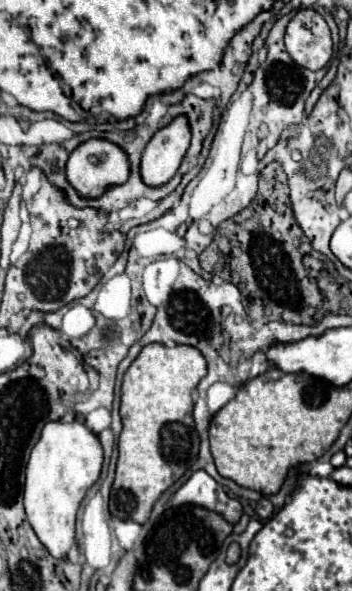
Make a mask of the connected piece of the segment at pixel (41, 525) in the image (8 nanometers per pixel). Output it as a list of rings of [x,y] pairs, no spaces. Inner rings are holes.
[[[82,420],[72,422],[48,422],[42,428],[42,436],[30,454],[26,466],[23,489],[23,504],[32,530],[44,548],[62,560],[76,544],[74,526],[76,512],[86,492],[100,478],[102,468],[102,446],[96,434],[92,434]]]

